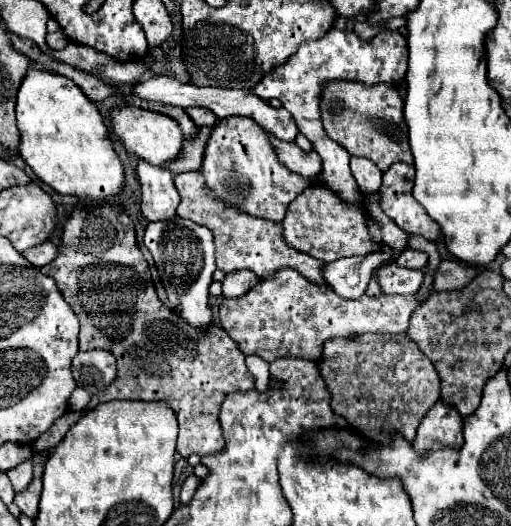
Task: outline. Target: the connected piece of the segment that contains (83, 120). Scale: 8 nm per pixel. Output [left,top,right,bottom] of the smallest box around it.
[16,68,124,202]

